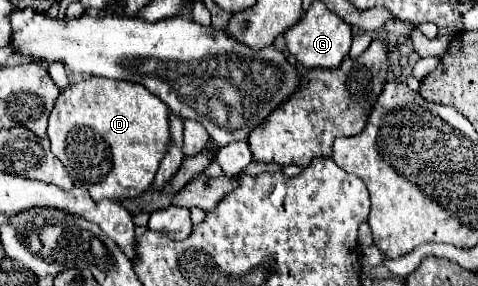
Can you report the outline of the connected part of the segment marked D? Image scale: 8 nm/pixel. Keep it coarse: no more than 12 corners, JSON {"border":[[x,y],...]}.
{"border":[[89,76],[59,94],[51,152],[99,200],[153,184],[167,104]]}

